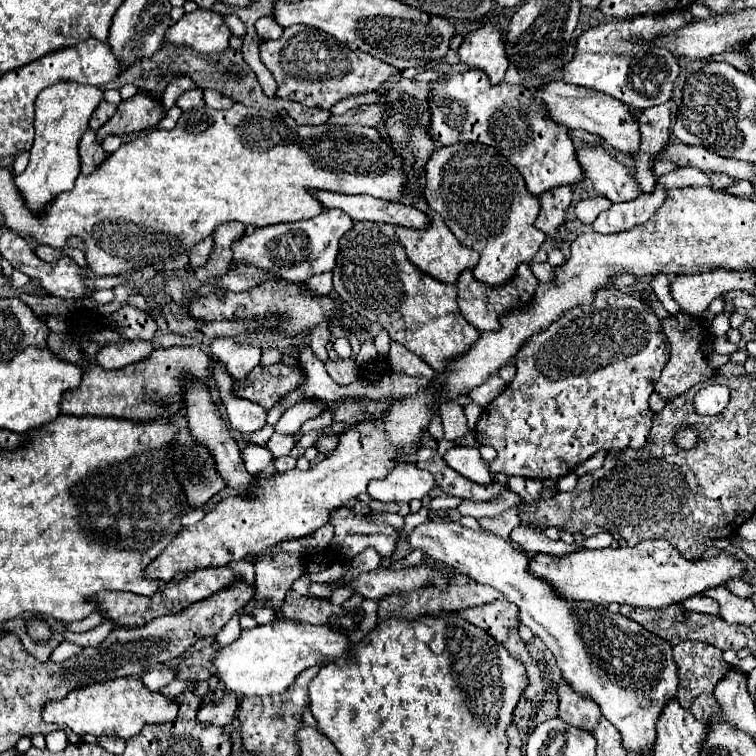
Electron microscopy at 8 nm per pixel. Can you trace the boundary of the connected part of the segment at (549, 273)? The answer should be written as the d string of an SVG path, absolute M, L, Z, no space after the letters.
M531 262L531 272L539 282L551 282L553 280L553 268L549 262Z

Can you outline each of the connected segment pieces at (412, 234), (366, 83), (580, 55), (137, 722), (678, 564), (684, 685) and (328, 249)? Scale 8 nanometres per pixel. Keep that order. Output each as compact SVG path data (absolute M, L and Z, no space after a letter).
M411 192L411 200L413 200L413 206L423 210L425 214L431 214L431 226L427 226L427 230L407 230L403 226L395 226L395 234L399 236L401 244L405 246L405 252L407 252L407 258L411 258L411 262L423 270L425 274L441 280L441 282L449 282L449 284L455 284L459 272L463 272L465 268L473 268L477 262L479 262L479 254L471 248L465 248L457 238L455 234L451 234L451 230L447 228L447 224L443 222L443 218L439 218L439 214L435 214L429 206L427 206L427 200L423 194L417 194L417 192Z
M290 26L284 29L279 40L271 40L261 44L261 62L269 68L269 72L275 76L277 82L277 96L283 100L295 100L303 106L313 106L313 108L321 108L321 110L329 110L335 102L355 96L355 94L367 94L369 86L371 90L379 90L383 88L383 84L397 74L395 66L389 66L377 58L373 58L371 54L363 54L363 52L353 52L349 50L343 42L331 38L327 32L315 30L315 28L307 28L307 26Z
M683 10L671 14L635 16L589 28L577 38L575 56L567 66L563 66L563 80L575 86L611 94L633 110L665 104L671 98L673 84L679 76L679 62L669 50L657 48L653 38L665 32L681 30L683 26L691 24L691 20L695 20L695 16L689 10Z
M117 678L109 682L91 684L85 688L77 688L71 694L67 694L63 700L47 702L43 720L53 724L65 724L79 736L83 734L111 734L121 738L131 738L139 734L139 730L145 724L163 724L173 722L177 718L179 706L161 692L149 690L141 680L137 678Z
M645 540L633 548L603 548L577 550L569 556L537 554L531 560L531 572L545 578L559 596L569 600L591 600L595 604L633 604L643 608L663 608L679 604L689 596L701 594L709 588L723 586L731 578L745 574L745 562L731 554L717 554L707 560L687 560L663 540Z
M703 642L677 644L673 648L673 656L679 666L677 700L683 708L689 708L691 700L701 692L711 692L729 668L729 664L721 658L719 648Z
M325 208L321 214L299 222L281 222L275 226L257 228L251 234L243 234L231 244L233 262L245 266L257 266L283 280L307 282L311 276L329 272L335 266L339 238L353 226L353 220L339 208Z

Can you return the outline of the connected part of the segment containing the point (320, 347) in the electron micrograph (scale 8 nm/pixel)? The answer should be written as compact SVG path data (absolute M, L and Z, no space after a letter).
M319 326L319 328L313 332L313 354L319 356L323 362L329 358L329 356L327 356L327 350L325 350L325 344L327 344L329 334L327 334L325 328L327 328L327 326Z

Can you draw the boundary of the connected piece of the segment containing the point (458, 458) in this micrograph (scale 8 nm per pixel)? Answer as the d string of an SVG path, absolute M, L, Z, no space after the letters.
M455 446L445 454L445 462L459 472L461 476L477 482L477 484L491 484L493 474L489 470L489 464L483 460L477 448L469 446Z

